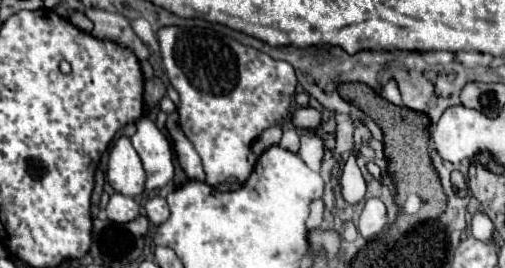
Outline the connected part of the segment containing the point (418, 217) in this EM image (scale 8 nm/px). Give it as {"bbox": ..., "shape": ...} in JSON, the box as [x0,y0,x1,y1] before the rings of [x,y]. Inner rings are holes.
{"bbox":[337,83,447,227],"shape":[[[341,83],[337,87],[339,95],[355,105],[357,109],[361,109],[365,115],[369,115],[383,131],[383,147],[385,147],[385,157],[387,157],[387,171],[395,183],[395,203],[399,207],[399,215],[397,221],[393,223],[393,227],[411,227],[413,223],[425,221],[425,219],[435,219],[445,211],[447,205],[447,197],[443,193],[441,181],[437,177],[437,171],[431,165],[431,157],[429,157],[429,119],[423,113],[417,111],[409,111],[407,107],[397,107],[393,103],[389,103],[387,99],[375,95],[373,89],[369,89],[363,83]],[[407,195],[419,195],[423,205],[415,215],[407,215],[403,213],[403,203],[407,199]]]}

